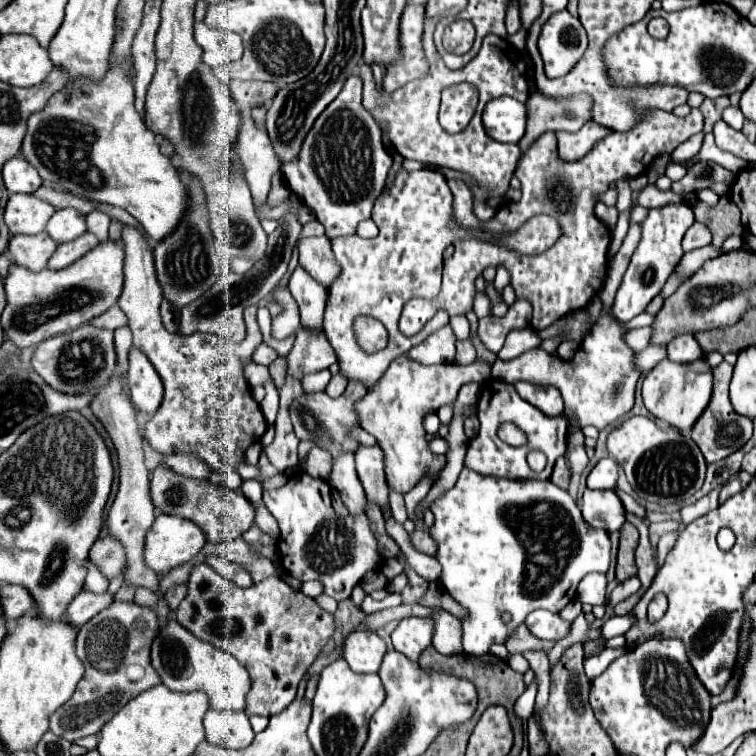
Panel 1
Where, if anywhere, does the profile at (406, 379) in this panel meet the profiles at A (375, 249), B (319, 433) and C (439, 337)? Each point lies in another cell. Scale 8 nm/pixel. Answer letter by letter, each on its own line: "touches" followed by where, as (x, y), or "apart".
A: touches (385, 370)
B: touches (354, 410)
C: touches (428, 364)

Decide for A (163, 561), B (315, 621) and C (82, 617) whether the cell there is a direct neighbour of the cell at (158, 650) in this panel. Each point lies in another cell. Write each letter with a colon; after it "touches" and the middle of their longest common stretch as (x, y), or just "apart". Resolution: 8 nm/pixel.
A: apart
B: touches (220, 649)
C: apart

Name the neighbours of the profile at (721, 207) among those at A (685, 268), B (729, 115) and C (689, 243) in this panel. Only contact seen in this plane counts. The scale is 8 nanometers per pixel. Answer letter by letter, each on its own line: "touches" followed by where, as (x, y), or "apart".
A: touches (715, 247)
B: apart
C: touches (707, 228)

